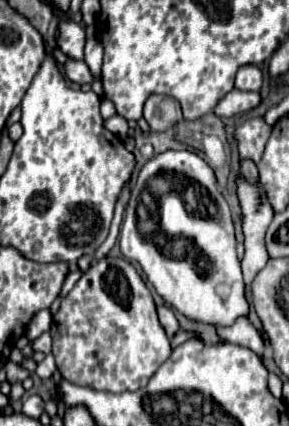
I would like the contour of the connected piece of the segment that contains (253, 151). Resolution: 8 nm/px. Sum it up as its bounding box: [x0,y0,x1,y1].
[235,117,271,163]

